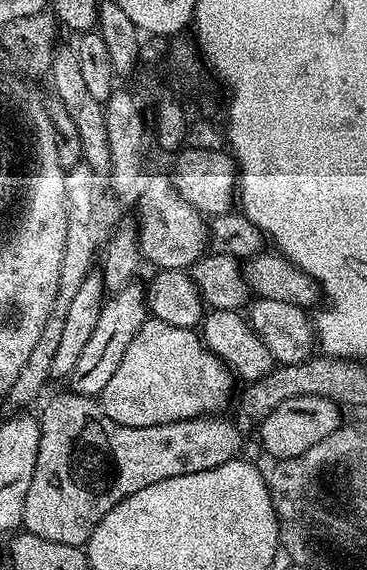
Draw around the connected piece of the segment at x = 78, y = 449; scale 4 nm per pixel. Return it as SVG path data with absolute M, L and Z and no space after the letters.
M63 391L59 397L54 397L42 409L42 415L37 418L40 431L39 451L36 453L36 465L32 474L32 483L28 488L27 498L24 501L24 513L21 528L32 535L40 535L40 539L48 539L52 543L68 543L69 545L85 546L86 540L92 535L94 528L128 495L136 495L136 491L144 491L144 487L152 487L152 483L160 483L160 479L176 479L176 475L192 475L196 471L212 471L212 467L220 467L220 463L228 463L239 456L242 449L242 433L229 421L226 415L207 415L193 417L176 423L164 423L156 427L124 427L112 419L102 410L101 404L93 397L85 397L79 393Z

